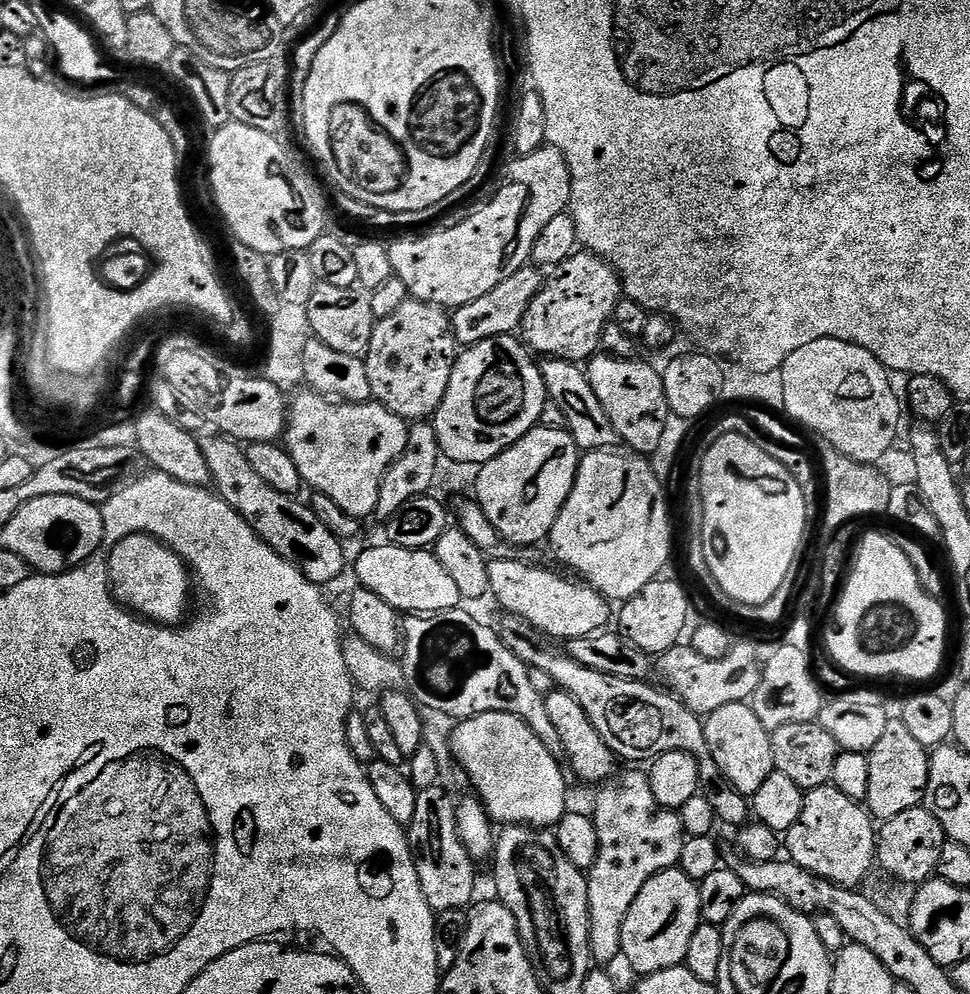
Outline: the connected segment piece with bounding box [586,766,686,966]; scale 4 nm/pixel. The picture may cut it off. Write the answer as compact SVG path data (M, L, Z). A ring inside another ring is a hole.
M632 766L629 772L617 771L595 789L596 812L594 819L598 830L598 858L594 858L594 866L587 869L588 878L588 925L590 926L590 950L592 959L597 965L608 966L615 956L621 955L622 922L626 922L626 914L630 914L630 906L634 906L634 898L638 898L638 890L646 886L654 874L667 868L677 867L682 858L682 846L686 833L679 815L671 808L663 808L654 798L650 790L647 771Z

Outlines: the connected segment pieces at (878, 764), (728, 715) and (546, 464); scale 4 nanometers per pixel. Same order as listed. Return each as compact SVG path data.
M902 718L889 719L882 738L866 754L870 762L870 790L866 807L876 822L883 822L905 810L921 807L930 778L930 752L917 742Z
M751 703L731 704L707 713L704 720L706 746L710 746L710 754L714 762L718 762L718 770L745 798L752 797L762 787L762 782L770 778L774 771L774 754L772 738L758 722L758 714L754 714Z
M537 426L527 432L517 444L481 467L474 485L474 499L503 540L511 544L539 545L539 540L547 541L552 535L554 522L574 486L581 455L581 449L576 447L574 438L564 428Z

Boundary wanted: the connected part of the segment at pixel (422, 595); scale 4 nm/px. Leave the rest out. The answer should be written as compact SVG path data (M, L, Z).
M381 542L368 548L356 560L359 587L374 590L382 602L401 614L437 612L461 607L458 586L438 562L435 551L423 548L403 548L397 544Z

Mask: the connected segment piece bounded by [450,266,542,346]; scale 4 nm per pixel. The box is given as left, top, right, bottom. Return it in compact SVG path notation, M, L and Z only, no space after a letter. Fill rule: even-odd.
M535 266L519 268L510 278L502 278L490 294L482 294L482 298L474 298L466 306L455 309L451 313L452 334L456 338L457 345L471 346L499 336L511 336L519 329L520 322L530 302L538 294L542 283L541 269Z

